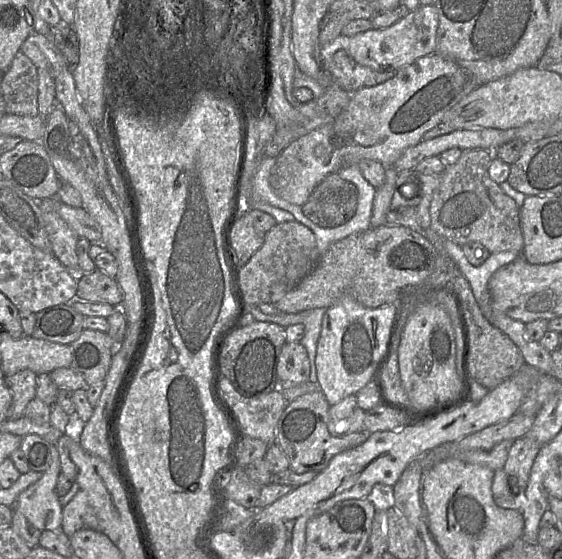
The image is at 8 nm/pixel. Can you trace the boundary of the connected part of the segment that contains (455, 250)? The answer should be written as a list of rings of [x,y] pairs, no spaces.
[[[446,239],[444,246],[447,255],[454,261],[457,268],[468,280],[479,307],[483,307],[484,303],[486,303],[486,296],[489,294],[488,282],[493,273],[500,267],[516,260],[521,255],[521,253],[513,251],[491,253],[482,265],[474,266],[465,257],[462,245]]]

